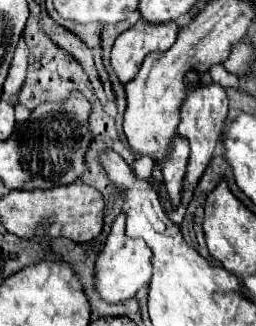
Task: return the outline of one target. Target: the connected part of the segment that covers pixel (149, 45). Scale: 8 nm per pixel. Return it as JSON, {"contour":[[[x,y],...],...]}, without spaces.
{"contour":[[[142,19],[132,25],[128,31],[124,31],[114,47],[112,47],[112,69],[122,85],[126,85],[140,69],[140,63],[146,55],[154,51],[168,51],[178,35],[178,25],[174,21],[170,23],[142,23]]]}

